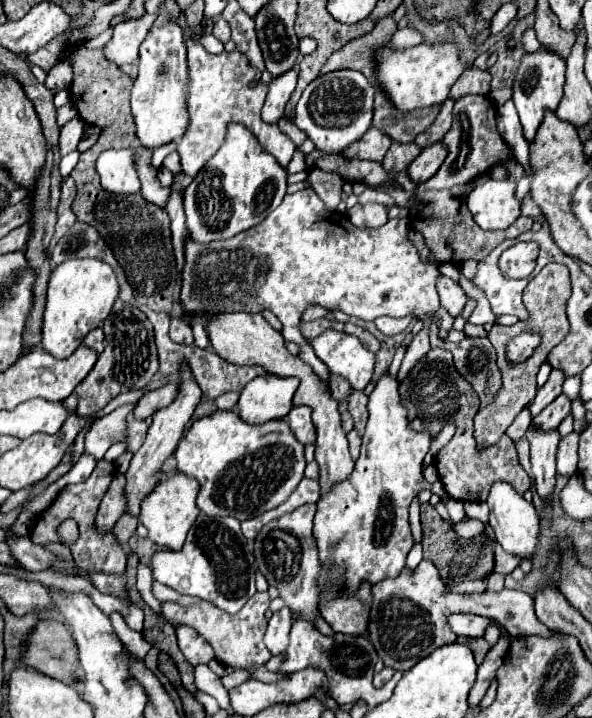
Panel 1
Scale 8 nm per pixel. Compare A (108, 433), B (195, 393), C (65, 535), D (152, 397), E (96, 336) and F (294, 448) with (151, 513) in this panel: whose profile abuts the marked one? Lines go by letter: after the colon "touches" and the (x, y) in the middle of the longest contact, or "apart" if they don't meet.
A: apart
B: touches (146, 496)
C: apart
D: apart
E: apart
F: touches (198, 487)

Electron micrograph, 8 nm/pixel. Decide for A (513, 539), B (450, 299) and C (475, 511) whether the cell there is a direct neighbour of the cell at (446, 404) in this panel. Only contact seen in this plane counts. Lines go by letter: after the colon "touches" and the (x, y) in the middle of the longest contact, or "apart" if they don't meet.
A: touches (503, 481)
B: apart
C: touches (474, 500)

